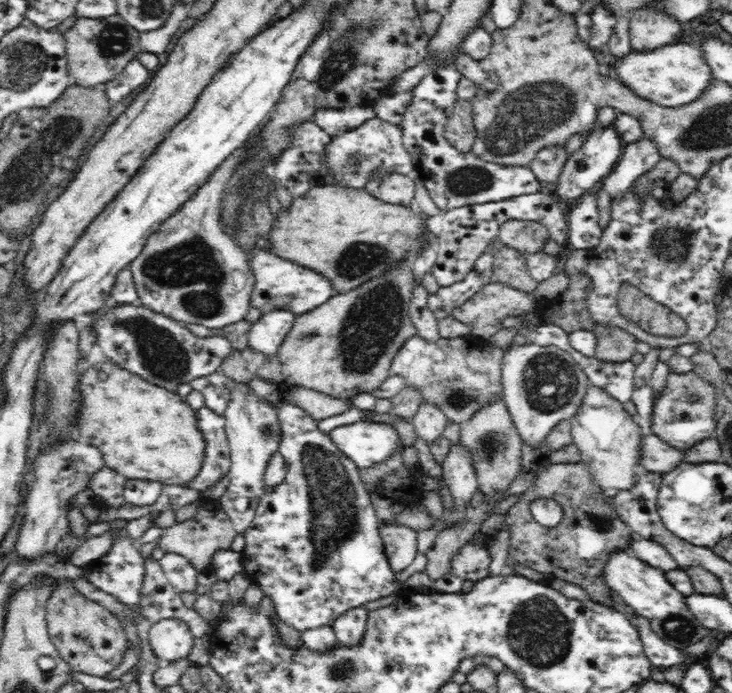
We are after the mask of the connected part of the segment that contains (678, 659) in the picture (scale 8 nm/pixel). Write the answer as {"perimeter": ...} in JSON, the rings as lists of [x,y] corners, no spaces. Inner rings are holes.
{"perimeter":[[[636,615],[632,618],[632,623],[637,627],[646,657],[653,667],[665,667],[666,669],[685,667],[696,660],[685,654],[683,648],[678,648],[660,639],[656,631],[651,628],[651,622],[647,618]]]}

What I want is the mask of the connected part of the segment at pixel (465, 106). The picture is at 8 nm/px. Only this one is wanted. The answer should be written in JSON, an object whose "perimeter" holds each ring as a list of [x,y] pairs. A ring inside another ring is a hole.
{"perimeter":[[[457,98],[453,104],[452,114],[444,126],[444,136],[453,148],[462,152],[470,152],[476,137],[472,124],[472,103],[471,101]]]}

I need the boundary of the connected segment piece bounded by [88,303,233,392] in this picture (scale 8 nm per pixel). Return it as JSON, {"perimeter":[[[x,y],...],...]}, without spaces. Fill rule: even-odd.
{"perimeter":[[[108,303],[103,310],[92,312],[91,316],[88,326],[95,331],[96,343],[110,360],[170,391],[176,392],[179,384],[215,373],[233,349],[225,337],[196,336],[184,324],[156,314],[140,303]]]}

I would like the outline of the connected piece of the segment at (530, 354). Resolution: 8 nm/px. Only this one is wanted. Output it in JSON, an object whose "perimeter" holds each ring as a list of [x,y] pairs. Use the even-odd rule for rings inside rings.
{"perimeter":[[[538,343],[505,350],[501,358],[502,399],[515,422],[523,443],[545,444],[549,433],[562,420],[569,420],[587,393],[588,379],[582,365],[565,350]]]}

